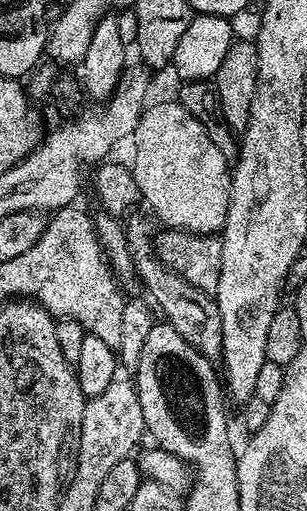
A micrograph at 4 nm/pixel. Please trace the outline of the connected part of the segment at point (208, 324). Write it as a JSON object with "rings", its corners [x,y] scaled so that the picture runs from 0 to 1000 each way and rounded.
{"rings":[[[427,417],[407,436],[417,487],[436,505],[436,530],[446,546],[463,548],[466,560],[492,575],[485,581],[495,585],[511,613],[547,636],[573,642],[573,650],[586,650],[586,658],[599,658],[599,665],[612,665],[612,673],[625,673],[625,681],[638,681],[678,703],[720,703],[730,642],[717,642],[717,603],[700,577],[668,575],[651,564],[612,556],[612,548],[599,548],[570,528],[528,515],[508,495],[505,436],[485,425],[476,429],[469,421],[450,417]]]}

